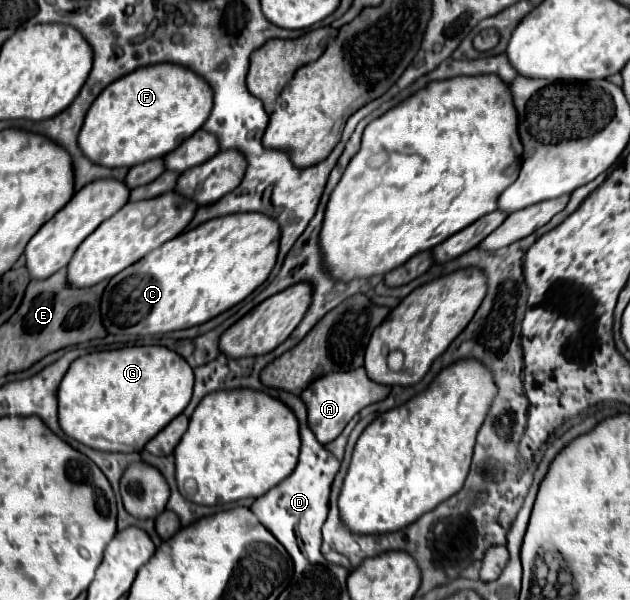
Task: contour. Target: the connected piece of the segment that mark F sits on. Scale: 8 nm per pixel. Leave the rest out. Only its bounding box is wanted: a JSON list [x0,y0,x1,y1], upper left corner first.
[78,64,212,168]

